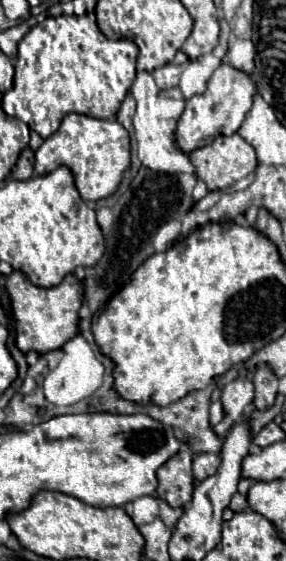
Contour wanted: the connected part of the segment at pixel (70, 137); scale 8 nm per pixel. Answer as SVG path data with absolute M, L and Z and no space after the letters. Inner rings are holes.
M67 114L59 130L53 136L45 138L35 152L37 174L47 174L59 166L67 166L75 174L75 184L83 200L97 202L101 198L107 198L117 190L121 174L131 166L129 134L117 120L99 120L81 114Z

